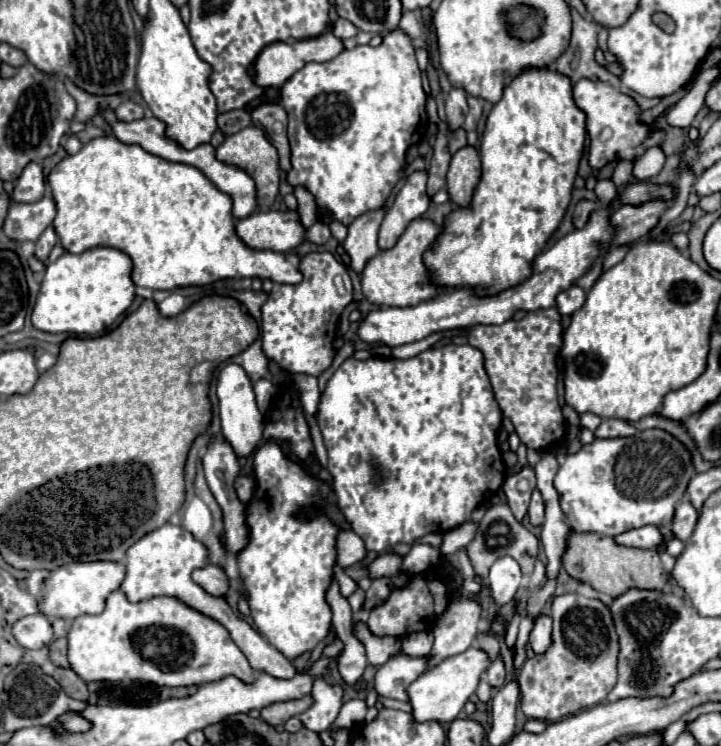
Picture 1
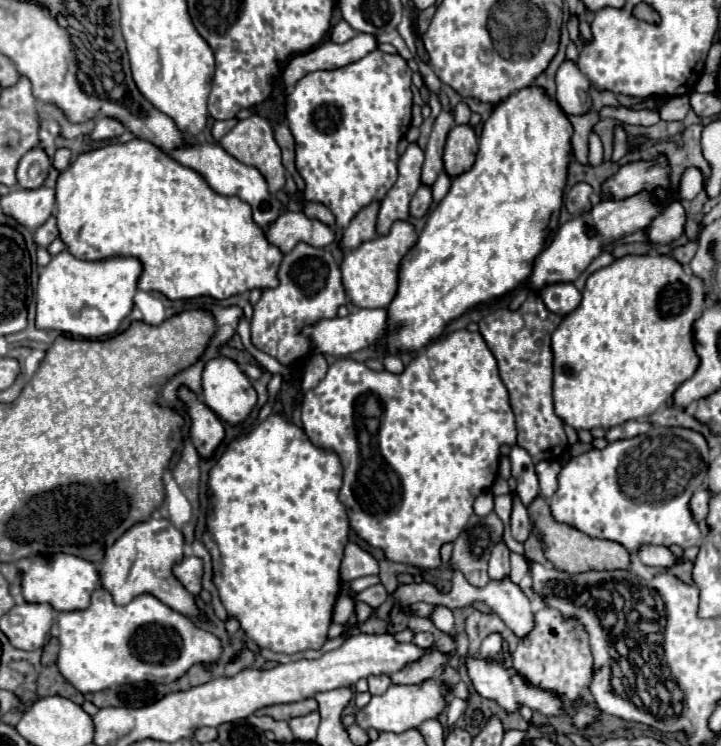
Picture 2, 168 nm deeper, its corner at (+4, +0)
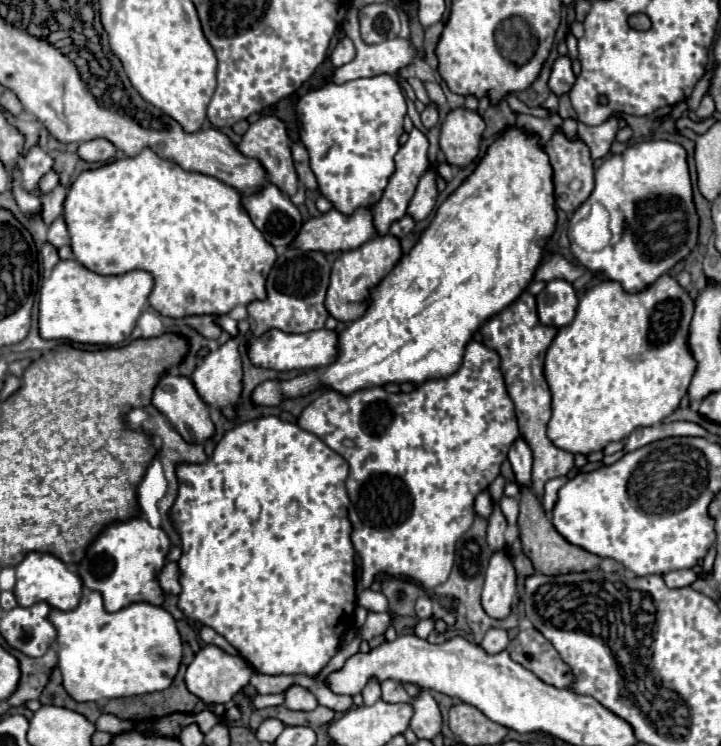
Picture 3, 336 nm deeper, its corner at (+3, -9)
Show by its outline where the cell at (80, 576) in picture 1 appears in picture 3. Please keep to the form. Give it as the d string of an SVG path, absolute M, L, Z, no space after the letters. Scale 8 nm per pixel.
M30 552L16 566L14 596L16 596L20 606L32 606L32 604L42 600L42 602L48 602L52 608L58 608L58 610L74 610L78 606L80 594L82 594L82 580L78 578L78 574L70 572L66 568L66 564L52 554Z

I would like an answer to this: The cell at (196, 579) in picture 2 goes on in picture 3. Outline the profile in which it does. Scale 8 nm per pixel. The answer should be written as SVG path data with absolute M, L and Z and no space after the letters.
M168 562L164 564L164 568L160 570L160 576L158 576L158 582L160 582L160 588L166 592L166 594L180 594L180 582L178 582L178 566L176 562Z

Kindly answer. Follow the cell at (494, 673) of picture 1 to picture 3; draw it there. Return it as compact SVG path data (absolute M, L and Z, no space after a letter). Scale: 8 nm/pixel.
M490 628L488 632L486 632L486 636L484 636L484 640L482 640L482 648L486 650L486 652L490 652L490 654L498 654L498 652L502 652L506 646L508 646L508 634L506 634L506 630L502 630L502 628Z

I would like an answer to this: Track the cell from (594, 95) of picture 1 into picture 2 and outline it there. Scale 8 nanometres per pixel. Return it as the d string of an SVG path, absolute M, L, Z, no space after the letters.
M565 61L557 71L557 93L555 99L567 115L583 115L593 107L589 95L589 81L581 75L579 67L573 61Z

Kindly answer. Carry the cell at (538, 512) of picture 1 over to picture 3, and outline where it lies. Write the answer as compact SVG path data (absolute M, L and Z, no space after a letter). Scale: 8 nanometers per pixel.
M518 436L518 440L514 440L510 452L508 452L508 460L514 468L516 474L516 482L522 486L530 486L530 474L532 474L532 452L526 444L526 440L522 436Z

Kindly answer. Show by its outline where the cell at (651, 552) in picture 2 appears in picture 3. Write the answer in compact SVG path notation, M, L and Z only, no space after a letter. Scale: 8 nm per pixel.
M676 570L676 572L664 574L662 578L668 588L684 588L684 586L692 586L698 576L692 570Z

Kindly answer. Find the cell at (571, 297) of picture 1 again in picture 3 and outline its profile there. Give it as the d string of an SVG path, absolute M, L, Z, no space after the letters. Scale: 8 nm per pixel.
M552 280L546 288L536 296L538 302L538 316L544 326L562 328L574 320L578 296L570 282L566 280Z

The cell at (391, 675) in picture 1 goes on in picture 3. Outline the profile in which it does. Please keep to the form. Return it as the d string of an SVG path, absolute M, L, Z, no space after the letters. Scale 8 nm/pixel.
M370 678L370 680L368 680L368 684L366 684L366 686L364 686L364 690L362 690L364 704L366 704L366 706L370 706L370 704L374 704L380 696L382 696L382 692L380 692L380 684L378 684L378 680L376 680L376 678Z

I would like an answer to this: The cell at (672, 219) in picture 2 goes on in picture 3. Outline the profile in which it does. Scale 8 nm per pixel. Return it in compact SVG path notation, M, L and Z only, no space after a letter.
M648 140L634 146L628 146L622 154L612 154L606 158L594 172L594 190L590 198L572 214L570 224L576 226L590 214L594 202L602 202L612 214L612 240L602 252L584 252L580 246L572 246L574 258L586 266L590 272L602 272L608 280L622 284L624 292L636 294L646 290L662 274L666 274L676 262L684 260L698 242L698 214L692 200L692 184L688 174L686 150L668 140Z

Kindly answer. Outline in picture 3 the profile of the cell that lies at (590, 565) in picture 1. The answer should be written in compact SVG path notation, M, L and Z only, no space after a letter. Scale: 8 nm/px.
M520 486L520 514L518 514L518 532L520 532L520 542L524 554L532 560L532 566L540 574L556 576L556 574L568 574L568 572L588 572L598 568L600 558L574 546L568 544L566 538L562 538L556 528L552 526L550 518L542 510L542 504L534 496L534 492L528 486Z

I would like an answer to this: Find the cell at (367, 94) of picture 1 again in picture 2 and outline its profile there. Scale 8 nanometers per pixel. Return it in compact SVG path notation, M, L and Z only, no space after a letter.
M377 49L349 67L305 75L287 97L287 123L295 137L295 167L305 181L305 197L329 207L339 229L345 229L365 205L383 199L397 181L397 145L411 125L413 107L409 73L413 71L399 53L391 55Z

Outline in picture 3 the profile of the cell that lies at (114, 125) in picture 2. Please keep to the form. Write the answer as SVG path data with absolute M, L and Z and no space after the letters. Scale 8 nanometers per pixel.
M96 138L90 142L82 142L78 146L78 156L86 162L106 162L116 154L114 144L110 144L104 138Z

